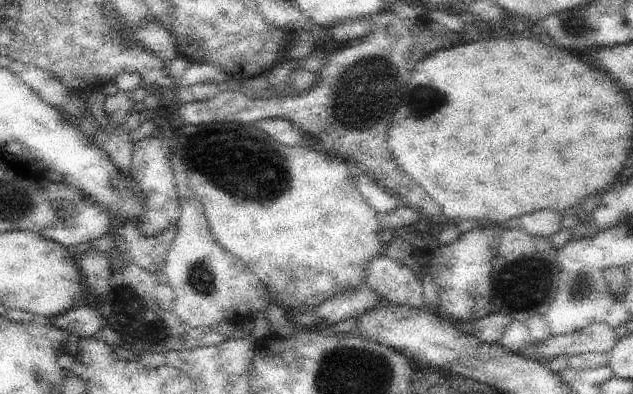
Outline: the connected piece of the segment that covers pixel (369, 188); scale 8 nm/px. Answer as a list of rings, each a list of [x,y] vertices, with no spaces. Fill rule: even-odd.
[[[360,174],[360,176],[354,176],[354,182],[360,188],[360,194],[366,198],[366,202],[378,214],[388,214],[388,212],[404,206],[404,202],[398,196],[392,196],[388,190],[384,190],[372,176]]]

